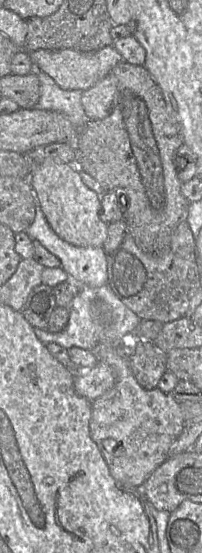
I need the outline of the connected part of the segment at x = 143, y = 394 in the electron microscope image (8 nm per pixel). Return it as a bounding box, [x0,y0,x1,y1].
[90,342,185,488]

